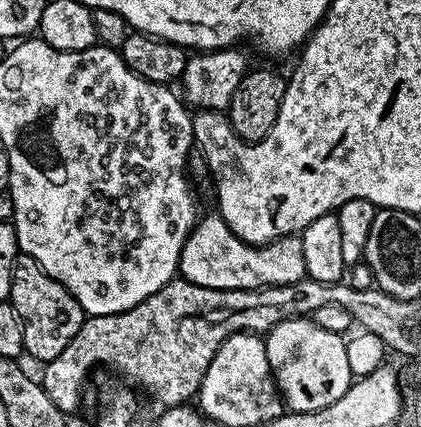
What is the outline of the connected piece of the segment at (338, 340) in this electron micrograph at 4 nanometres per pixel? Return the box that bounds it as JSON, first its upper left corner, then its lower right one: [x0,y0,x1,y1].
[265,319,353,411]

